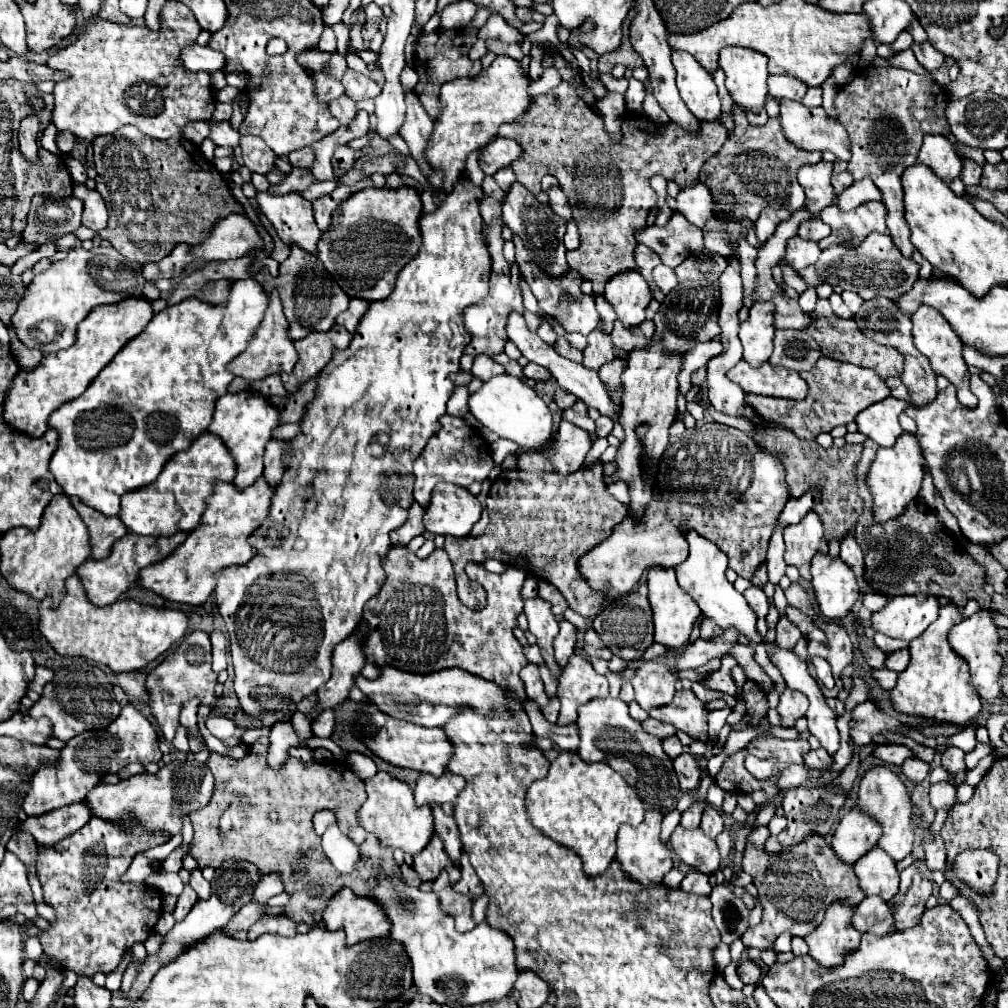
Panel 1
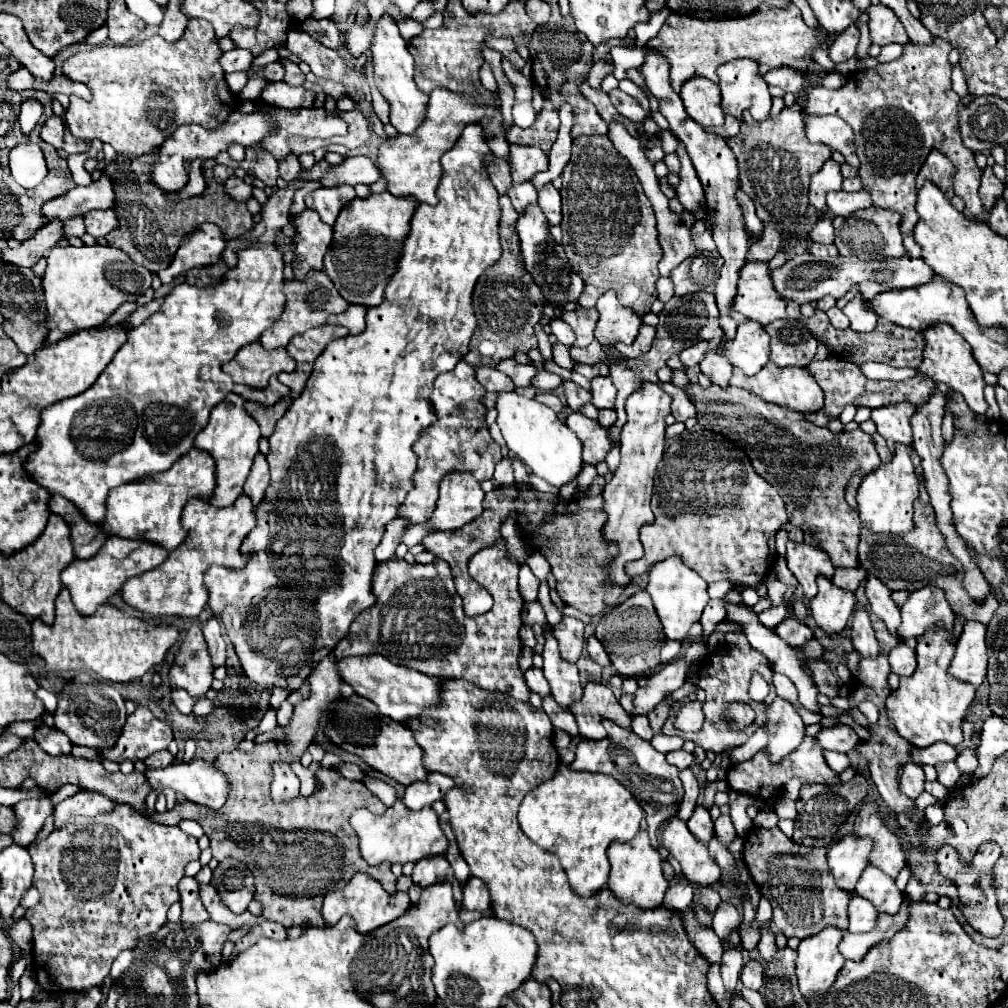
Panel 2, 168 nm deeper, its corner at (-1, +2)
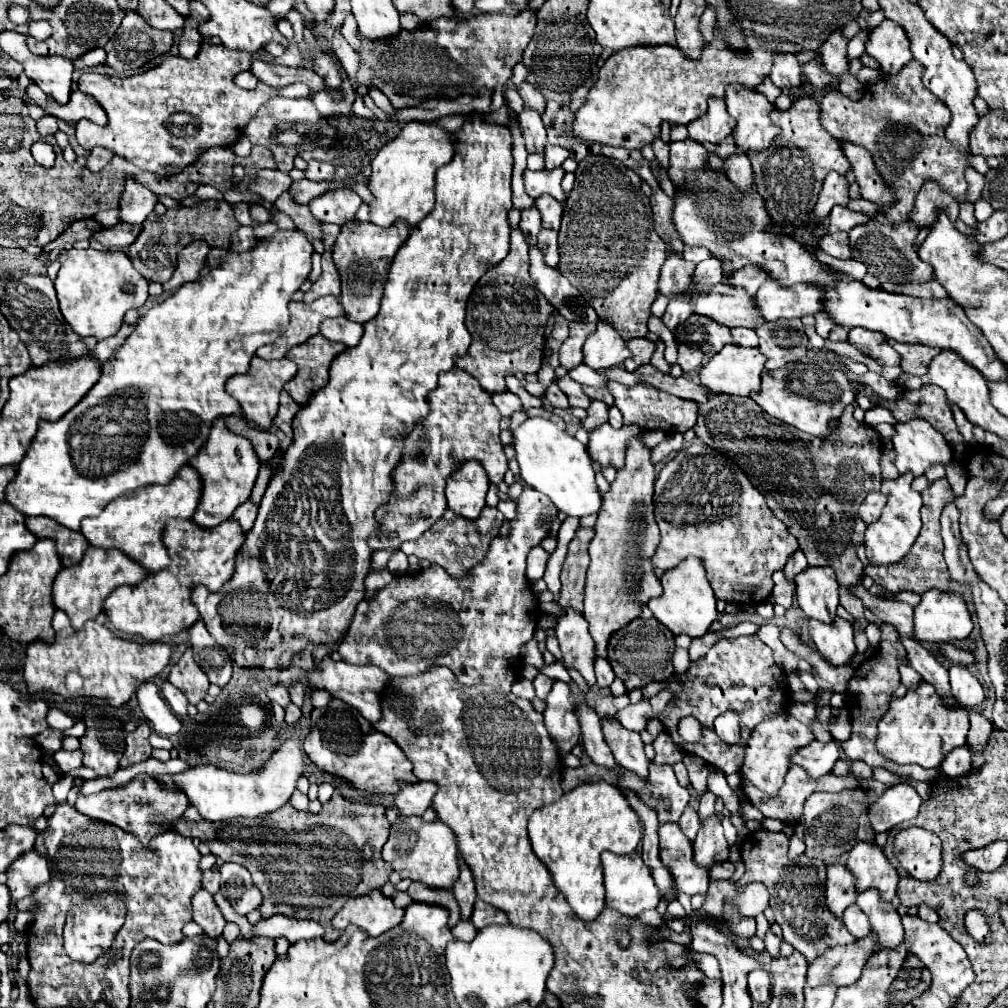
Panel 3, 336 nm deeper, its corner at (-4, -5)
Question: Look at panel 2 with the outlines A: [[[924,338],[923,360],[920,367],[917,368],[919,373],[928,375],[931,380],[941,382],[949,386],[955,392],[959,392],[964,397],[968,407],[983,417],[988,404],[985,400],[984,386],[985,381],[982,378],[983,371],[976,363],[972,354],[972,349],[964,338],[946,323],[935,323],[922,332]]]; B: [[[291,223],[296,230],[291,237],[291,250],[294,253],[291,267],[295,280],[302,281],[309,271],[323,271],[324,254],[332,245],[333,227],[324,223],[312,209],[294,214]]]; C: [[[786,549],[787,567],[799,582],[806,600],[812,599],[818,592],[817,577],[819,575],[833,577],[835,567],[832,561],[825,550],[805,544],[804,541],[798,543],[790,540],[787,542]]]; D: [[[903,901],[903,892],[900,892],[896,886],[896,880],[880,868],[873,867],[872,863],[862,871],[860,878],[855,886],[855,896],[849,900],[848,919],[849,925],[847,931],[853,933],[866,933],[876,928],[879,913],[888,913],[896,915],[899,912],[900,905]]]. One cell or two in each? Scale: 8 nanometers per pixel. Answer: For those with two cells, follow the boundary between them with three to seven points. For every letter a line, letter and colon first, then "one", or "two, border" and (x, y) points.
A: one
B: one
C: one
D: two, border (855, 895), (866, 898), (879, 912)

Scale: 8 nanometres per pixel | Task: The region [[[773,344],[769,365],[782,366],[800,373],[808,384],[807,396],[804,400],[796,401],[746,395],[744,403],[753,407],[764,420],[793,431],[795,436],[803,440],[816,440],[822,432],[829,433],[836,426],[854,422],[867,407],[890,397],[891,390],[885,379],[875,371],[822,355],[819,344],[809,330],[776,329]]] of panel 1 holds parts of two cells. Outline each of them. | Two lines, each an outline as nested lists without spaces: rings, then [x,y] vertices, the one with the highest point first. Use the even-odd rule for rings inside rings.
[[[776,329],[773,344],[769,365],[782,366],[797,373],[811,370],[822,355],[819,344],[809,330]]]
[[[824,355],[819,357],[815,367],[802,371],[800,376],[808,384],[808,393],[804,400],[746,395],[744,403],[753,407],[764,420],[793,431],[795,436],[803,440],[816,440],[822,432],[829,433],[836,426],[854,422],[859,413],[877,402],[882,402],[891,394],[885,379],[875,371]]]

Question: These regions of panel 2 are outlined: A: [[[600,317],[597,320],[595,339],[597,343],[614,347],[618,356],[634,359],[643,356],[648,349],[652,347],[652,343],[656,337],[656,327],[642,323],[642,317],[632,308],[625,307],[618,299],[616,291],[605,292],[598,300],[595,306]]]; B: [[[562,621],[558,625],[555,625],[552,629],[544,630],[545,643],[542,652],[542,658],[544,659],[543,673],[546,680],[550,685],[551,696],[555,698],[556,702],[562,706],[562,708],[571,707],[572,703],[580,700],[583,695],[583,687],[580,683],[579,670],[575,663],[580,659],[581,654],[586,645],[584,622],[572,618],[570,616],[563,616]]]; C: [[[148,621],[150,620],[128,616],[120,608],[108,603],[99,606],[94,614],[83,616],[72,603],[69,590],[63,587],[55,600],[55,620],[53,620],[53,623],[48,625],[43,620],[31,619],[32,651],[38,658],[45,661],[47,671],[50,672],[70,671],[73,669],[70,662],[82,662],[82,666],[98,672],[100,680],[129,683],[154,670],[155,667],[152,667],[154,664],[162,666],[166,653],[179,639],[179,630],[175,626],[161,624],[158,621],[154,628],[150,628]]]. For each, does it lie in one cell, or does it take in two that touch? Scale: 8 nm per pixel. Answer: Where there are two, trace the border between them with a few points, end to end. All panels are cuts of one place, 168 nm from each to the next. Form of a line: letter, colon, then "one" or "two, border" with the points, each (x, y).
A: two, border (642, 323), (630, 343), (624, 344), (619, 341), (612, 346)
B: two, border (552, 628), (553, 635), (559, 643), (559, 654), (563, 659), (574, 663)
C: one

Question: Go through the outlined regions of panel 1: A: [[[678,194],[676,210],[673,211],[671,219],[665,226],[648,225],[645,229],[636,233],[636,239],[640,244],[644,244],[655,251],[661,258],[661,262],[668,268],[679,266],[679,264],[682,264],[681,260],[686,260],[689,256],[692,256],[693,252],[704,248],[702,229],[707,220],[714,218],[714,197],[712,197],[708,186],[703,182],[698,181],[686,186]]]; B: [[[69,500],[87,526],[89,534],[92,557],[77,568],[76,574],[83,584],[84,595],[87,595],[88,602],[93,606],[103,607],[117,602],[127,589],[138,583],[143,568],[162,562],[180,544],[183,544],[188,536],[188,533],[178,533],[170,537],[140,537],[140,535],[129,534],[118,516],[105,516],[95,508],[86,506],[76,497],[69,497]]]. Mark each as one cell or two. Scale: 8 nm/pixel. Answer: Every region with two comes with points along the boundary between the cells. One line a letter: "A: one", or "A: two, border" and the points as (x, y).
A: two, border (675, 211), (678, 211), (701, 229)
B: two, border (128, 533), (121, 536), (110, 547), (110, 551), (104, 558), (95, 559), (91, 557)

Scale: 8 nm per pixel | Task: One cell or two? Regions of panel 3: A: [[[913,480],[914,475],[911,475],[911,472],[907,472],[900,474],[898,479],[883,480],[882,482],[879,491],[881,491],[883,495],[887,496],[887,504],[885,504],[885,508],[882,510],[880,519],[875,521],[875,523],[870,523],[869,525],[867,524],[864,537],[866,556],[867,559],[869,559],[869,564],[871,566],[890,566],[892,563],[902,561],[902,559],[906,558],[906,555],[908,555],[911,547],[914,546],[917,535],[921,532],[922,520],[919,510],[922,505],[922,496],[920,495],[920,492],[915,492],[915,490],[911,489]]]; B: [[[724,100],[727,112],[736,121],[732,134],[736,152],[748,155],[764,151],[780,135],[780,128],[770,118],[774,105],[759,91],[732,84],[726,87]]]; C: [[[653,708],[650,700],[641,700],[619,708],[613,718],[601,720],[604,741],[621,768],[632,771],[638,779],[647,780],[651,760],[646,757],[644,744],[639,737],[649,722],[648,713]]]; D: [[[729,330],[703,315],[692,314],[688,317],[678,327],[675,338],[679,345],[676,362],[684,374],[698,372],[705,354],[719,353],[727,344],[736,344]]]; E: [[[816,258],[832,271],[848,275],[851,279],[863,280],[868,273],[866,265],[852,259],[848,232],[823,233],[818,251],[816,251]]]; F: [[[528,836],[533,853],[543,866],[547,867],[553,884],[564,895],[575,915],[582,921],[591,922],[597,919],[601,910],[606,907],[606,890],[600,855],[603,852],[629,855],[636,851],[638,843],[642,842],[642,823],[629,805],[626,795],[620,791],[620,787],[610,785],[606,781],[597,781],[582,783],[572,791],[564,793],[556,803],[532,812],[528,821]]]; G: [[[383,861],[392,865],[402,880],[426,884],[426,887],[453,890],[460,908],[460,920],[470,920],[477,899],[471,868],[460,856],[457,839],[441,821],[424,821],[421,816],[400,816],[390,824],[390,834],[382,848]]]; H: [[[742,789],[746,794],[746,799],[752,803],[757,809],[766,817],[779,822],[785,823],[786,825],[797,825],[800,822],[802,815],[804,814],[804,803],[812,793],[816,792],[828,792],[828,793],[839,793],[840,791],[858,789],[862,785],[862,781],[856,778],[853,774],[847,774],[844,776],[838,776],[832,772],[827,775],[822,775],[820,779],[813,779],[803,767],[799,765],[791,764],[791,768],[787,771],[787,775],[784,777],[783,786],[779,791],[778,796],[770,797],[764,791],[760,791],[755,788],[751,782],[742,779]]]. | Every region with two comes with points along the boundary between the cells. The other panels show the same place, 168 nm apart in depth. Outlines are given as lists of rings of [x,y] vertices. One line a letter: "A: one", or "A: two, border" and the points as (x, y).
A: one
B: one
C: two, border (613, 718), (624, 728), (638, 733)
D: two, border (678, 343), (696, 347), (704, 354)
E: two, border (818, 250), (821, 249), (840, 259), (851, 259)
F: one
G: two, border (460, 856), (457, 859), (459, 874), (452, 889)
H: one

